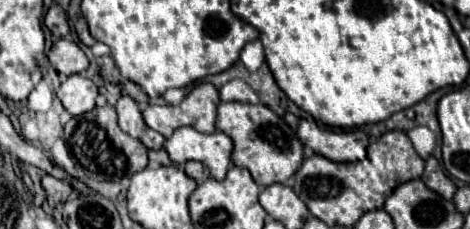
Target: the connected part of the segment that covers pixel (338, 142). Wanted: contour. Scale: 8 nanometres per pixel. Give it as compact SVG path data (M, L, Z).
M312 117L300 121L298 139L302 141L302 145L308 145L314 153L336 163L362 161L366 157L366 147L368 147L368 135L364 131L320 129Z

